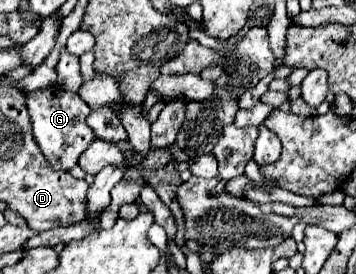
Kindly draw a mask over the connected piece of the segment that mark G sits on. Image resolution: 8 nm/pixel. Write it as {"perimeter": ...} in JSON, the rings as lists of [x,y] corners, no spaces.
{"perimeter":[[[45,88],[45,90],[27,92],[27,108],[29,108],[31,124],[33,124],[33,138],[39,144],[51,168],[69,172],[73,166],[77,166],[81,152],[87,150],[91,140],[95,140],[93,132],[85,124],[85,118],[91,108],[75,92],[67,92],[61,88]]]}

